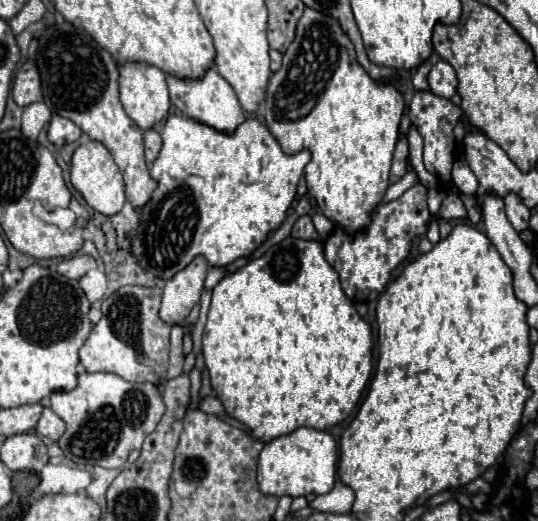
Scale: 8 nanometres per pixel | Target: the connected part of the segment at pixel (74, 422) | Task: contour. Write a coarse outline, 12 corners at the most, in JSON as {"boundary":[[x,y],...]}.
{"boundary":[[84,372],[50,408],[80,466],[122,468],[164,414],[156,384]]}

